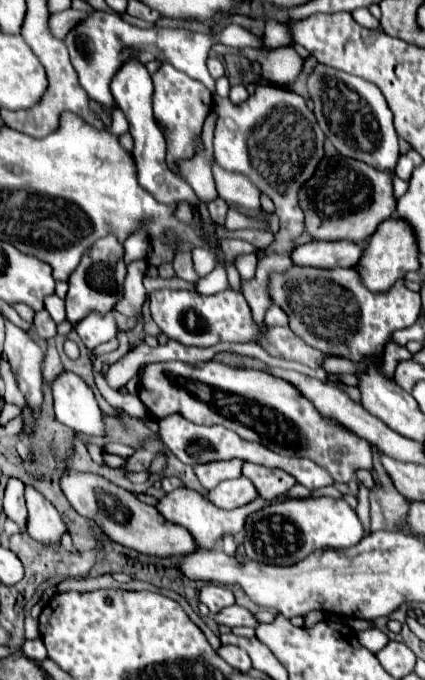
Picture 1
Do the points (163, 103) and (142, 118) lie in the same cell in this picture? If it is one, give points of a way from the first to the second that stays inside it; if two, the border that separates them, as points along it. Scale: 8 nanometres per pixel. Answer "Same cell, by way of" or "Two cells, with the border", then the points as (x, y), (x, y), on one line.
Two cells, with the border (151, 75), (154, 87), (153, 115), (159, 129), (165, 134), (166, 162), (170, 170), (181, 177)

